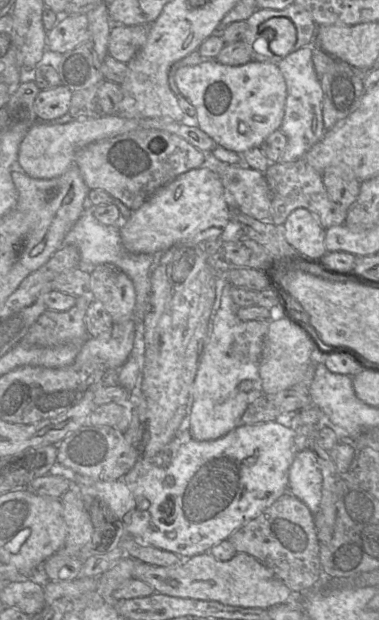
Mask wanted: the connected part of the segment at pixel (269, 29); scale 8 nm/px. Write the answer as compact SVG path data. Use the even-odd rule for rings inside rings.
M274 17L259 26L259 35L277 55L285 57L293 51L297 40L297 31L294 23L285 17Z

